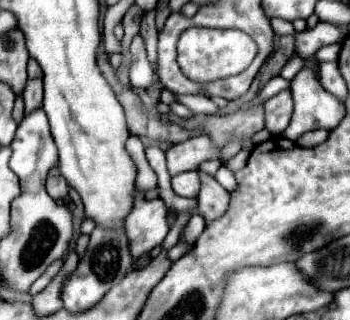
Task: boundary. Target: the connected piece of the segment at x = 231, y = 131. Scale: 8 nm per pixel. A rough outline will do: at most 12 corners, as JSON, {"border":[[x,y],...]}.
{"border":[[263,107],[231,115],[169,115],[187,131],[203,131],[217,147],[239,139],[253,149],[265,129]]}

